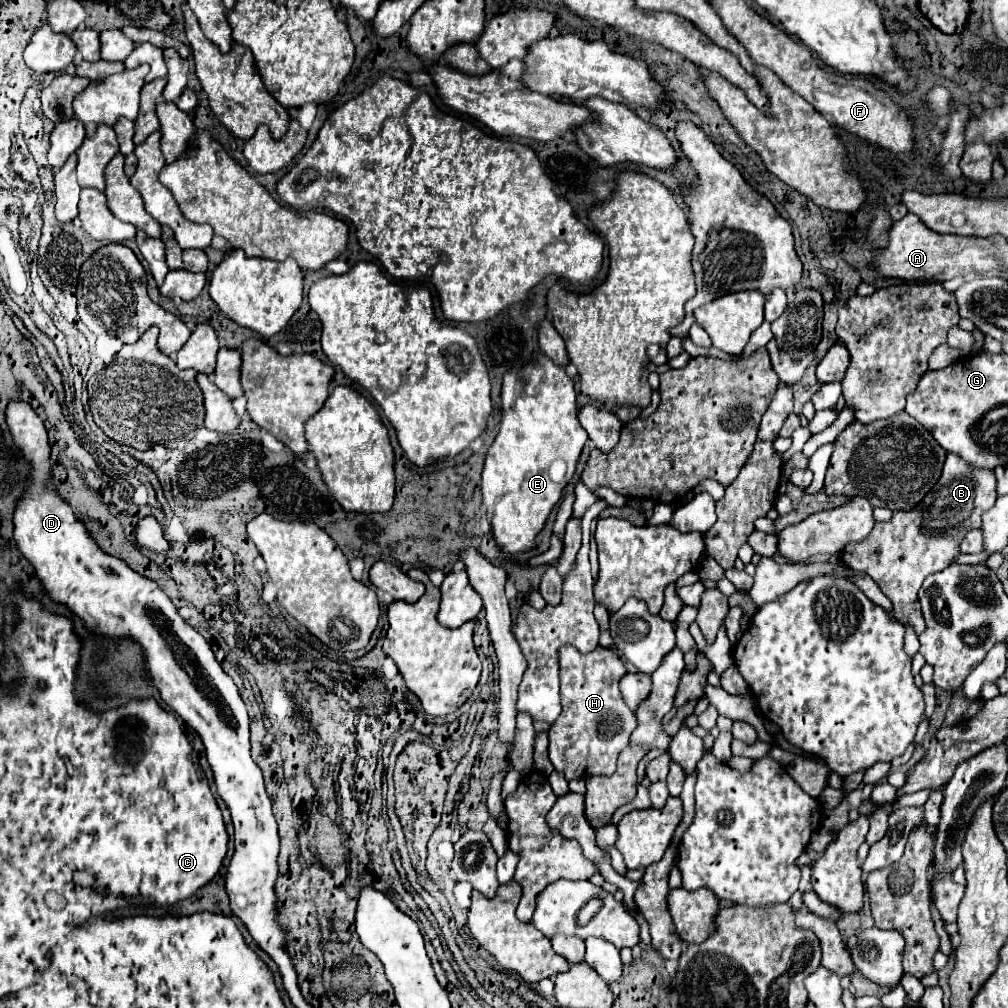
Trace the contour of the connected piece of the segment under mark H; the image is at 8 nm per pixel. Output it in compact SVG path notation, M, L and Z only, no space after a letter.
M562 646L558 650L558 662L562 714L548 730L550 762L566 780L590 778L594 774L610 776L616 770L618 754L630 744L630 734L638 724L618 688L626 666L612 648L602 646L590 654L578 652L574 646Z

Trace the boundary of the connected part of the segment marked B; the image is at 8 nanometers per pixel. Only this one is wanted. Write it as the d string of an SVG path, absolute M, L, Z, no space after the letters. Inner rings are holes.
M948 454L938 484L926 494L922 504L910 512L894 512L890 522L876 522L872 532L858 544L842 550L842 562L854 572L868 574L878 588L892 600L898 622L910 620L916 634L924 632L924 620L918 604L918 588L932 572L940 572L960 554L958 544L968 530L980 528L982 512L996 502L994 470L966 464L960 456Z

